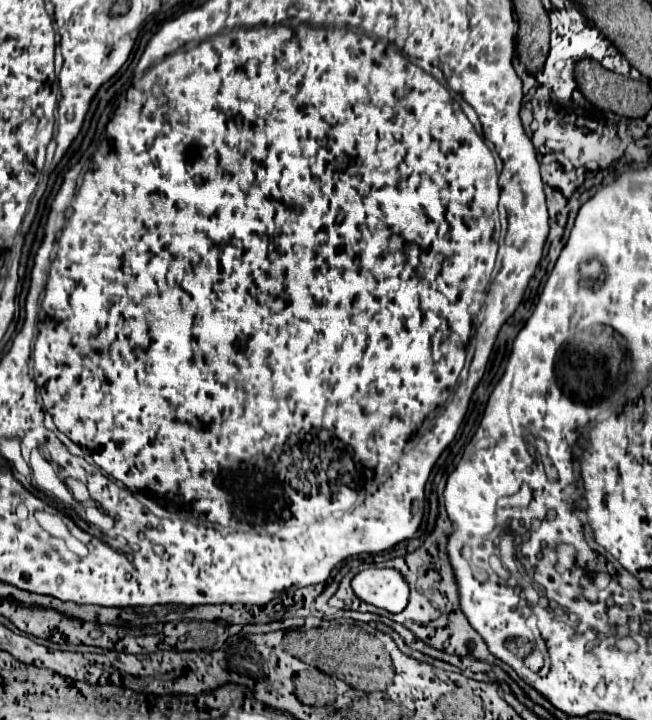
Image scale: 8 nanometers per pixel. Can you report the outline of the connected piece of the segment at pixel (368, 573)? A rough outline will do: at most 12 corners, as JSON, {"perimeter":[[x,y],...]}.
{"perimeter":[[365,568],[351,588],[389,614],[405,610],[407,582],[391,568]]}

